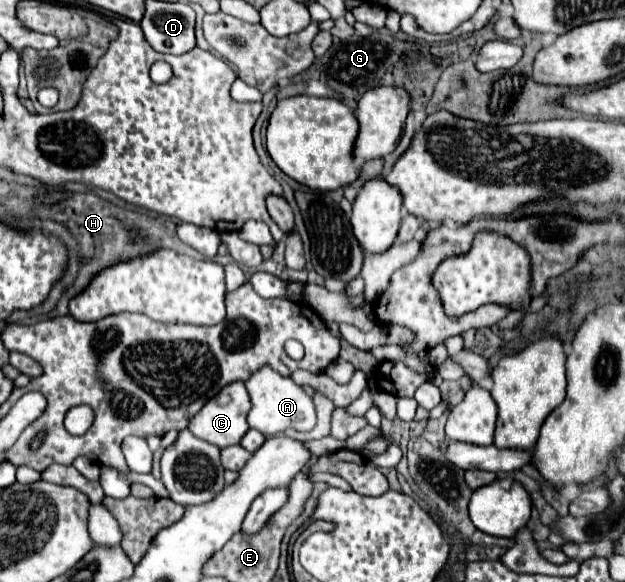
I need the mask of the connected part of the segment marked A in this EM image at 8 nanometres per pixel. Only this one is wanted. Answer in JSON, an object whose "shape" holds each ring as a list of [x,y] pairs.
{"shape":[[[268,364],[252,374],[246,382],[246,390],[252,400],[252,408],[248,412],[248,426],[260,430],[264,436],[276,436],[288,428],[294,430],[312,430],[316,424],[316,408],[312,398],[290,378],[276,374]]]}

